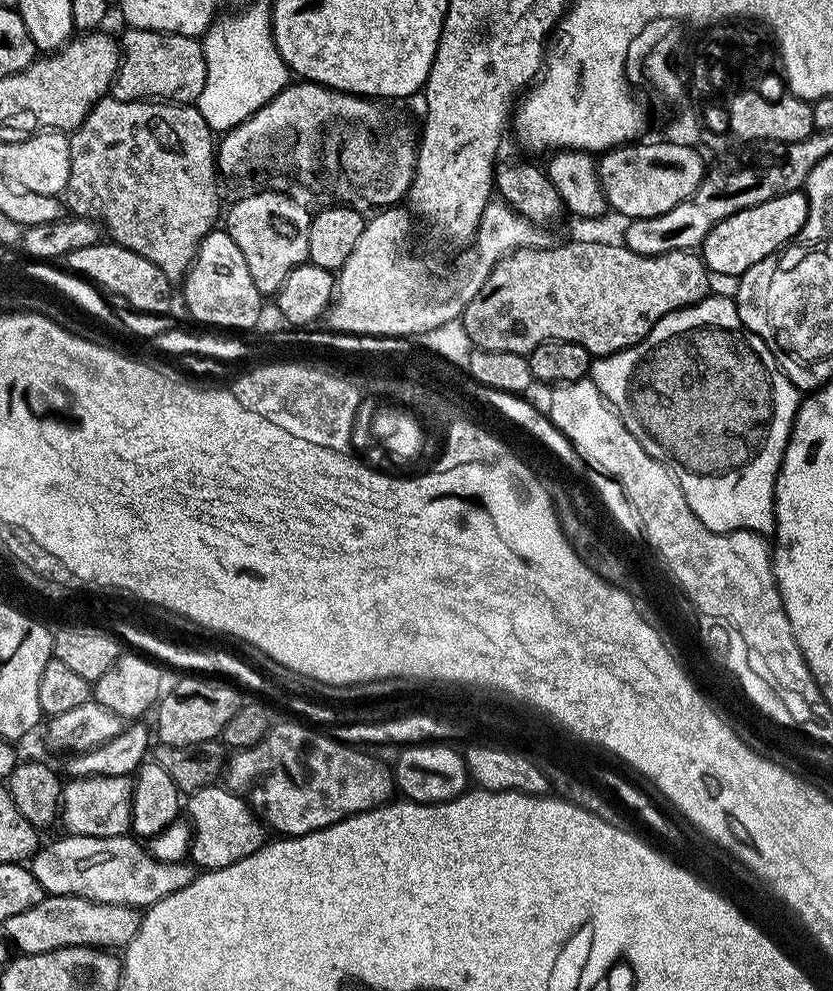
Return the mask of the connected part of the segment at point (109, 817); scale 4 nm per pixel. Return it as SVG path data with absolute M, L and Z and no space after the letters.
M82 776L63 785L59 819L73 836L114 838L129 835L132 827L132 780L127 776Z

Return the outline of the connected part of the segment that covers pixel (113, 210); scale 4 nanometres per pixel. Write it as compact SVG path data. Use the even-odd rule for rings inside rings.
M109 94L104 97L104 99L99 100L98 103L94 107L88 111L86 114L86 118L78 125L78 127L68 136L69 142L69 180L66 189L62 193L63 203L66 205L67 211L71 213L73 217L85 217L89 220L97 221L102 225L103 231L105 233L108 232L110 235L111 243L120 244L122 247L129 248L129 250L133 251L134 254L141 255L142 258L149 259L150 262L160 267L162 273L169 277L172 282L179 281L181 278L187 276L189 268L192 266L192 261L196 258L196 250L200 247L200 244L207 238L209 232L213 231L217 227L216 219L221 219L222 216L222 208L220 212L220 188L216 185L216 176L218 177L218 165L216 163L216 149L218 147L217 141L214 139L214 132L206 124L204 118L202 118L202 114L199 113L197 105L195 103L191 104L173 104L166 100L116 100L114 97Z

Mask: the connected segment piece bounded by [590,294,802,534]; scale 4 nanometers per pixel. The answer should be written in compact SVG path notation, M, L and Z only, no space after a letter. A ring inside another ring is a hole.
M709 294L704 300L691 304L685 308L679 308L662 317L661 320L653 326L644 340L632 345L629 348L622 349L611 356L602 356L591 361L590 380L594 385L595 391L610 406L620 406L622 410L620 416L621 422L638 438L642 450L650 454L652 460L657 460L662 467L678 466L684 472L690 472L690 476L682 476L680 489L690 506L690 510L699 518L712 532L723 532L725 534L739 534L741 532L754 532L757 534L771 533L776 527L776 514L774 505L776 503L776 475L780 472L780 463L784 457L784 451L788 445L788 439L792 433L792 423L796 417L796 411L800 408L802 399L801 389L795 388L790 380L784 377L779 366L776 364L774 354L754 334L744 325L742 318L738 318L735 299L731 295L716 296ZM678 452L708 452L708 472L698 472L688 468L676 454Z

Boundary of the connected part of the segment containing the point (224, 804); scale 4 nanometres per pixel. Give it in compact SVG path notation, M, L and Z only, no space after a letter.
M222 784L200 787L197 791L189 793L184 800L184 812L189 824L192 826L192 846L190 849L191 861L205 871L224 869L240 861L251 852L257 852L262 845L268 842L268 830L264 822L256 816L252 808L242 796L237 795L232 789Z

